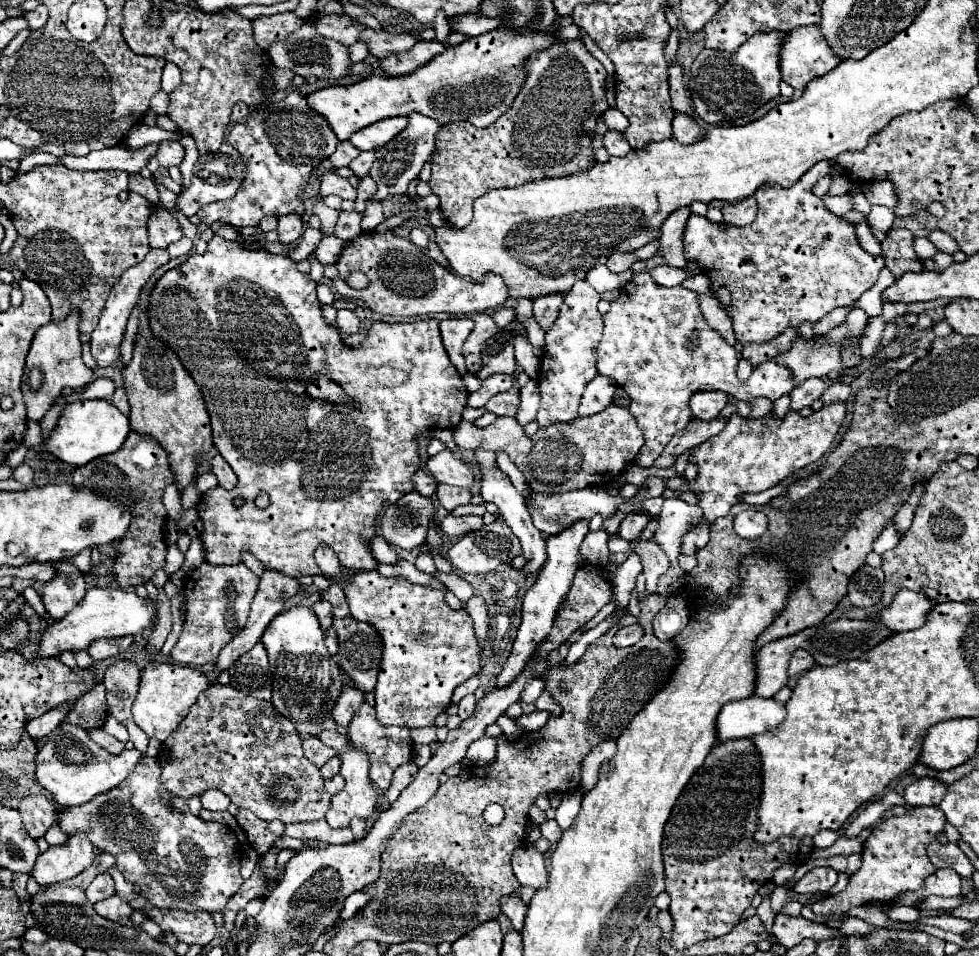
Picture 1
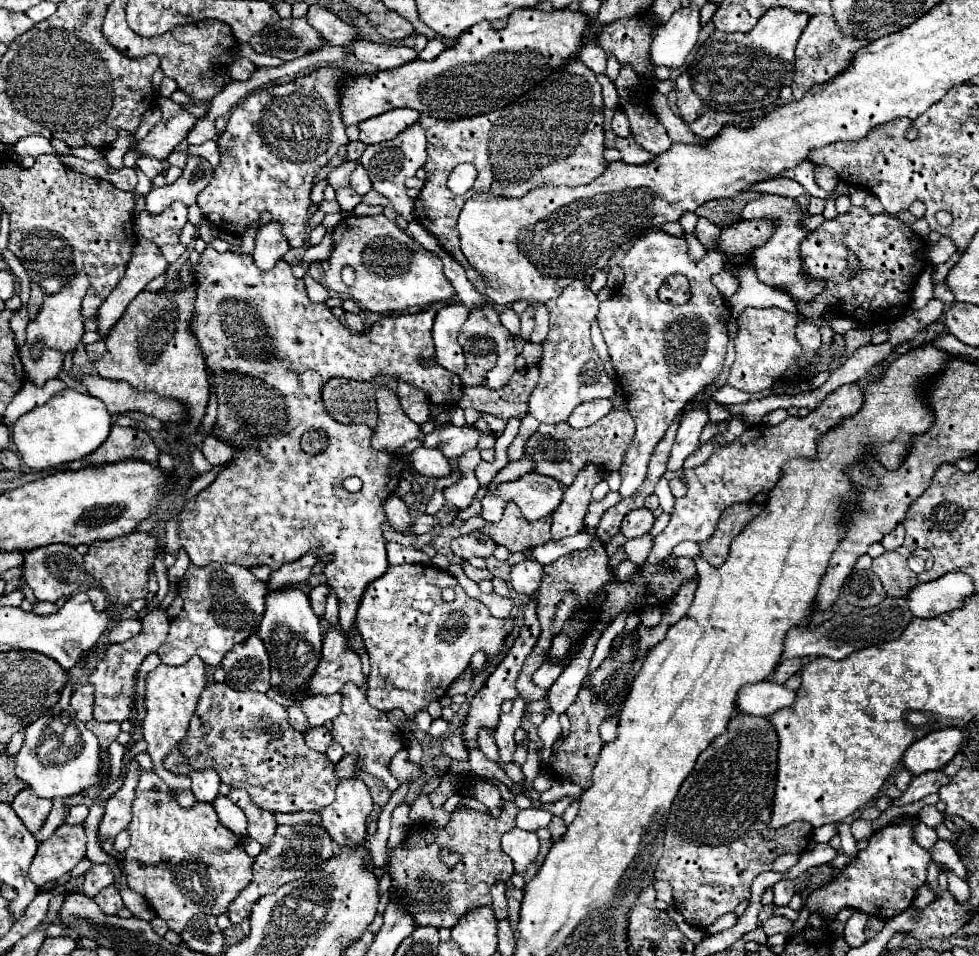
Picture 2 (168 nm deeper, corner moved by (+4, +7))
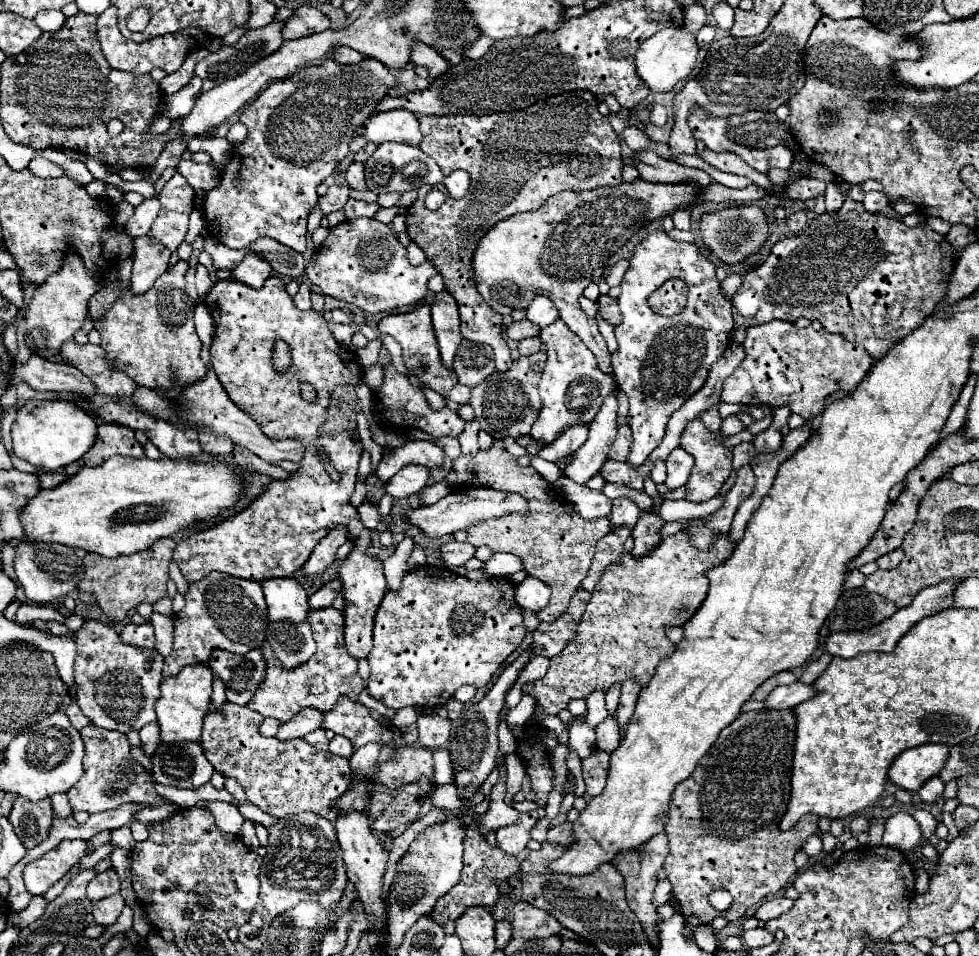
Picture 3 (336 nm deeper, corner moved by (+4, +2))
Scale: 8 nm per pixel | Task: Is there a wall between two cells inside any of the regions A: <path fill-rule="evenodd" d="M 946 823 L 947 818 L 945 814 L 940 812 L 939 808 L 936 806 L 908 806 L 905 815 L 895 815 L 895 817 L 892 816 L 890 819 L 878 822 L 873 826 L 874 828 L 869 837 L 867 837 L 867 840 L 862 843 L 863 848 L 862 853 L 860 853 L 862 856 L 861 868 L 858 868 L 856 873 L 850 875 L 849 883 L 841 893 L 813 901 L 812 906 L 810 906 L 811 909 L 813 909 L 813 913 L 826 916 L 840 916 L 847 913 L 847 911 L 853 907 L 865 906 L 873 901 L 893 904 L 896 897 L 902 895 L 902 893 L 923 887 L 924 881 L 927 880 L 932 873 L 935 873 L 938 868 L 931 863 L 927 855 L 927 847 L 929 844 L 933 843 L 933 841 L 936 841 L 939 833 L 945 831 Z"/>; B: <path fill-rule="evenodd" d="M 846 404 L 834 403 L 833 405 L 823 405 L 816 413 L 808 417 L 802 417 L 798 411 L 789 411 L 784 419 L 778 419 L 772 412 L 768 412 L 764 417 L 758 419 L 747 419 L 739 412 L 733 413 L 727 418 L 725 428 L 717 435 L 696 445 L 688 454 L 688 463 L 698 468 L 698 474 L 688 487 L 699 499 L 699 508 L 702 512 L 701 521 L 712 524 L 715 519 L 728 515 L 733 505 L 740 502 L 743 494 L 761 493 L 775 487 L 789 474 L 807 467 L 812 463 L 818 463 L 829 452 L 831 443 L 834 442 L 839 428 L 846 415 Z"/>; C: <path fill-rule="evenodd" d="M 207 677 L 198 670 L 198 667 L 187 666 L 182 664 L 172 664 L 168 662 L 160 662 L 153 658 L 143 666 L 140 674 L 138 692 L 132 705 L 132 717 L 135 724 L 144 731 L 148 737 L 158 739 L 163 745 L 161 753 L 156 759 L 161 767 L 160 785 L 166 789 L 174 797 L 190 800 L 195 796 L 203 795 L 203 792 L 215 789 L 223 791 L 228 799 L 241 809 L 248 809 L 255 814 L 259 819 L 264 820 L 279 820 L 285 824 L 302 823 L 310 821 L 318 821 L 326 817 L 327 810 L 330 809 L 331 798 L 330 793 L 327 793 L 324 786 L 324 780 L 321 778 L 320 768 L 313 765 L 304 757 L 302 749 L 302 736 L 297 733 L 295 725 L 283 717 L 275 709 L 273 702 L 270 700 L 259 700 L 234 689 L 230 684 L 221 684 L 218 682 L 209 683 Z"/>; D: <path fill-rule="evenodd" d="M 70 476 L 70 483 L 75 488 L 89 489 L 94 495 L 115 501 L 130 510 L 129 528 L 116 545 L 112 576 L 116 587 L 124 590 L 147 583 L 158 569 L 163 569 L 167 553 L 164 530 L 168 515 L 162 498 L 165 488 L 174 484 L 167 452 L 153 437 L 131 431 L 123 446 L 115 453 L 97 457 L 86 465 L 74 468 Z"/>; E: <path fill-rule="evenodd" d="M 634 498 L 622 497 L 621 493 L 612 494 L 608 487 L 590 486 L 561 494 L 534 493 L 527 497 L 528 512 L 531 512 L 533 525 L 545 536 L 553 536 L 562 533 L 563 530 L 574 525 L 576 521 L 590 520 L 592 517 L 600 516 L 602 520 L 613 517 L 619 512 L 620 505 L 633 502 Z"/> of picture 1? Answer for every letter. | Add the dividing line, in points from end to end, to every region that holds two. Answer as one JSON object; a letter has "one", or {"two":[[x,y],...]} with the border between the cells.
{"A":"one","B":"one","C":{"two":[[210,683],[198,695],[184,717],[162,744]]},"D":"one","E":"one"}

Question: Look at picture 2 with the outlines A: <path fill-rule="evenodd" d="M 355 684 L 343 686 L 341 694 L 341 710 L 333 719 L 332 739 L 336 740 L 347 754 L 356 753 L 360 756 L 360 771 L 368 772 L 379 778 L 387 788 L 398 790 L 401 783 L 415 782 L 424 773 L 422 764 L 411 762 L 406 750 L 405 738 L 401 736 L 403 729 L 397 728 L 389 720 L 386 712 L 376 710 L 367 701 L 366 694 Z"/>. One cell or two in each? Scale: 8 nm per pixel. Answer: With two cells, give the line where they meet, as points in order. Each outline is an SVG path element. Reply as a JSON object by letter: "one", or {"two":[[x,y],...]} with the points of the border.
{"A":{"two":[[405,749],[401,749],[388,762],[387,767],[402,782]]}}

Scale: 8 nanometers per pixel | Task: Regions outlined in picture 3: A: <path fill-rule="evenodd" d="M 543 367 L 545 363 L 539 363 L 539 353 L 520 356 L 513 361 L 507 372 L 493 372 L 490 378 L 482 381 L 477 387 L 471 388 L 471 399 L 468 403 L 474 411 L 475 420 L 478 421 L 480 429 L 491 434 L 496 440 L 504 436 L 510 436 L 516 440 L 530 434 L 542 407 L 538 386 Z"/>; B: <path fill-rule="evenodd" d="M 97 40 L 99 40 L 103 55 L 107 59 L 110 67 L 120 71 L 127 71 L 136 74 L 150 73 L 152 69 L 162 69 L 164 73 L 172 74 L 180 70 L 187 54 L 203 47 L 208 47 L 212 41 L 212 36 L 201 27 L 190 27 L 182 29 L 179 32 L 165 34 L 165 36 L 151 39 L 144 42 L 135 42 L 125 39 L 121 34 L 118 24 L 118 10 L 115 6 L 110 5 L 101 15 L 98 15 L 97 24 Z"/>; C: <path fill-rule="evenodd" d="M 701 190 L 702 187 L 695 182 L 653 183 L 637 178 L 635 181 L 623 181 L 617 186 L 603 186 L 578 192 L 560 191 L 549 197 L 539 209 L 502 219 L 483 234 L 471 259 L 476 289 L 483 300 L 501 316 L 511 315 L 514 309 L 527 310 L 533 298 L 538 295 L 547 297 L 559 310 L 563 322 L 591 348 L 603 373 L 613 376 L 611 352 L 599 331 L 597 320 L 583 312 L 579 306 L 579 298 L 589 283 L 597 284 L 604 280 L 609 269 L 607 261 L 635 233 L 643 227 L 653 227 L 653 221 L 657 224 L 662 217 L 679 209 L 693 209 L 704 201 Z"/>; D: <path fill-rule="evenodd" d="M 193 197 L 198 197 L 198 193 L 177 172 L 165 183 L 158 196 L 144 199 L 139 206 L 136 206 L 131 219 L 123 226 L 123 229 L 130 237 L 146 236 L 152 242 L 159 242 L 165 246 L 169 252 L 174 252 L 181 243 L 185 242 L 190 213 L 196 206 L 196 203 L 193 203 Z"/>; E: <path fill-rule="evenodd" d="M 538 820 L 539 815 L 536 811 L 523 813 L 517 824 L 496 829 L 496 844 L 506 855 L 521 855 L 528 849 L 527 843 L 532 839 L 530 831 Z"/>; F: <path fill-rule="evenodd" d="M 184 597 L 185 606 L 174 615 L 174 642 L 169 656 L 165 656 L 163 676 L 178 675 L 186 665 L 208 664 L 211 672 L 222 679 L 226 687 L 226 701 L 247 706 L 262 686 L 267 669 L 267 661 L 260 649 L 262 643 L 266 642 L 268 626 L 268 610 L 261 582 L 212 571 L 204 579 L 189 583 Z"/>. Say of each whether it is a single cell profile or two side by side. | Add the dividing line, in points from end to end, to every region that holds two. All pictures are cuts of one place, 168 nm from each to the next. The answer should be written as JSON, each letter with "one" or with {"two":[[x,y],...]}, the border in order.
{"A":"one","B":"one","C":"one","D":{"two":[[158,196],[160,209],[146,236]]},"E":"one","F":{"two":[[259,648],[251,648],[243,653],[217,649],[208,658],[208,663]]}}

